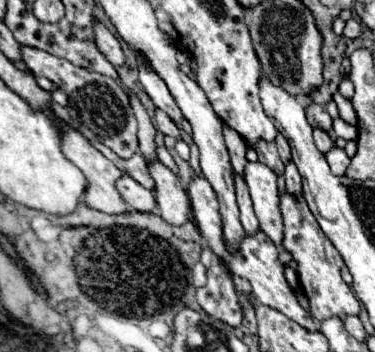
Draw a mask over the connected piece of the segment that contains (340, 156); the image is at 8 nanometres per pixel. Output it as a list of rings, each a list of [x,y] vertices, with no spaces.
[[[333,146],[333,148],[325,154],[325,160],[327,160],[331,172],[337,174],[337,176],[343,176],[345,170],[347,170],[347,164],[351,162],[349,156],[345,154],[345,150],[343,150],[343,148],[337,148],[337,146]]]

